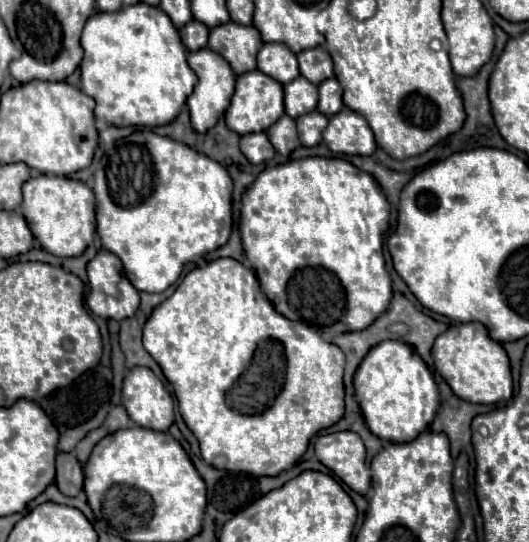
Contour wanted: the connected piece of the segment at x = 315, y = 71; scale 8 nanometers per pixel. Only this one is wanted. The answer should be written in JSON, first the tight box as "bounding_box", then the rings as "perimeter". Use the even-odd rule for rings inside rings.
{"bounding_box":[298,46,332,84],"perimeter":[[[322,46],[302,50],[298,54],[298,64],[300,64],[300,74],[314,84],[332,78],[332,58]]]}

